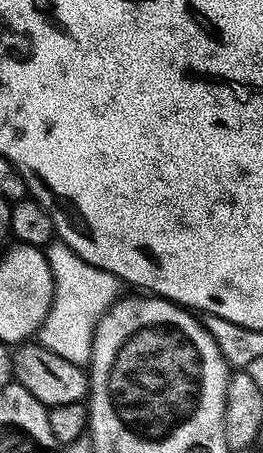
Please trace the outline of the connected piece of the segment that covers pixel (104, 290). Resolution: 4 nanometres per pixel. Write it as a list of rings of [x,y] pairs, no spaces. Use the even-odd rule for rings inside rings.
[[[62,241],[50,242],[44,253],[54,278],[54,294],[51,310],[38,333],[39,343],[71,364],[85,367],[91,361],[97,322],[108,312],[110,305],[119,299],[121,283],[109,271],[92,266],[74,254]]]

